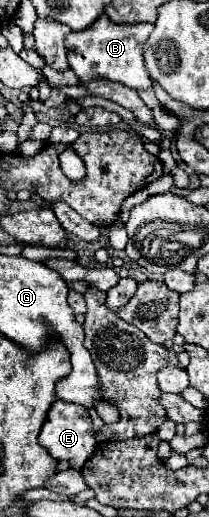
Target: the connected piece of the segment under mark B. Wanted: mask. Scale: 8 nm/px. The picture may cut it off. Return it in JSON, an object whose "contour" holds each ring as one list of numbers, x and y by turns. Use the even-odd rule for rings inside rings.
{"contour":[[101,16,89,28,85,28,85,32,71,32,65,38,69,66,75,70,81,82,105,78,105,80,121,82,133,90,149,88,153,82,149,78,149,72,145,70,143,46,151,32,153,32,153,24,119,26,119,24,113,24,107,16]]}

